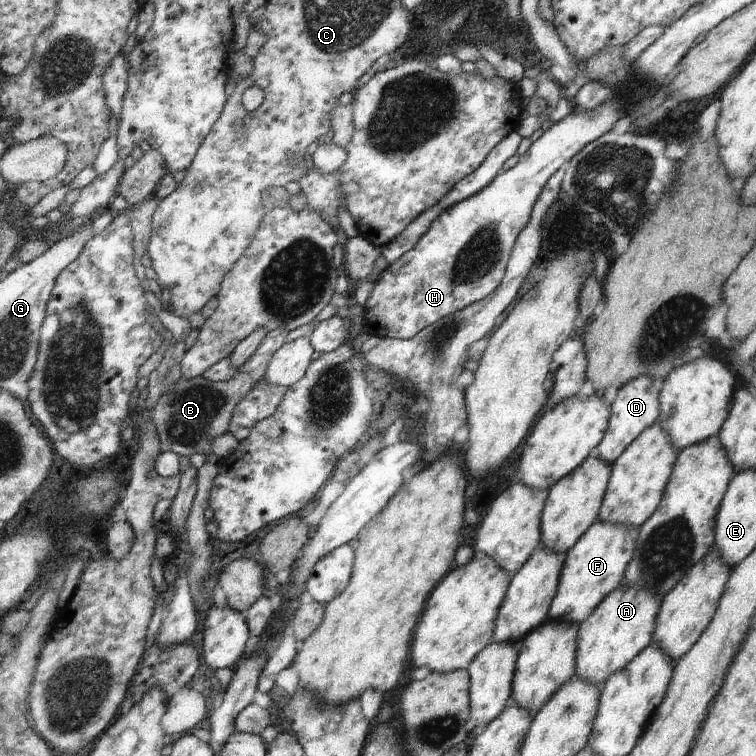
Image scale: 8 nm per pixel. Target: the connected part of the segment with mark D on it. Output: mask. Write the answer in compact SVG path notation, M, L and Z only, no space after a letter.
M649 375L634 378L618 390L611 408L610 428L607 429L606 437L599 443L598 448L593 450L593 455L613 466L645 429L658 422L659 415L662 413L660 386L656 385L655 378Z

